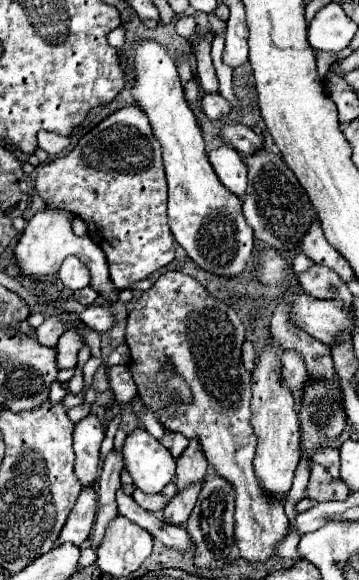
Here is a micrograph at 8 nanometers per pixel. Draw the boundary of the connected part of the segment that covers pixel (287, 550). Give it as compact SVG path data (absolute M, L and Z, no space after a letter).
M292 534L292 536L286 536L284 540L282 540L282 544L278 544L276 548L274 548L274 552L272 552L272 556L282 556L282 558L292 558L292 560L301 560L298 551L296 550L296 544L298 544L298 540L300 540L300 536L296 536L296 534Z

